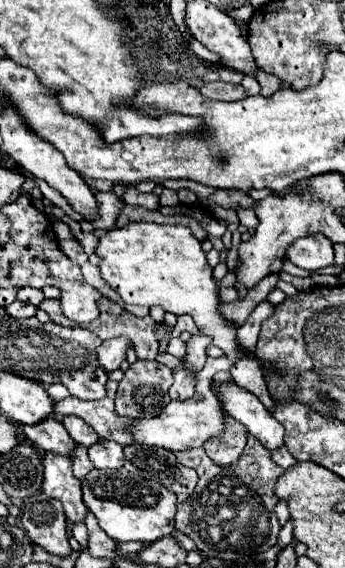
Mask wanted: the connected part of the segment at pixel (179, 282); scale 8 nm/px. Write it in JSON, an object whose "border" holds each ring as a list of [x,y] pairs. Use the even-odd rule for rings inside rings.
{"border":[[[131,221],[125,227],[115,227],[99,237],[95,255],[101,259],[101,277],[121,295],[125,303],[159,305],[175,315],[191,315],[203,335],[209,335],[217,347],[225,351],[231,361],[241,359],[235,343],[237,329],[219,317],[217,285],[211,277],[201,243],[183,225],[159,225]]]}

